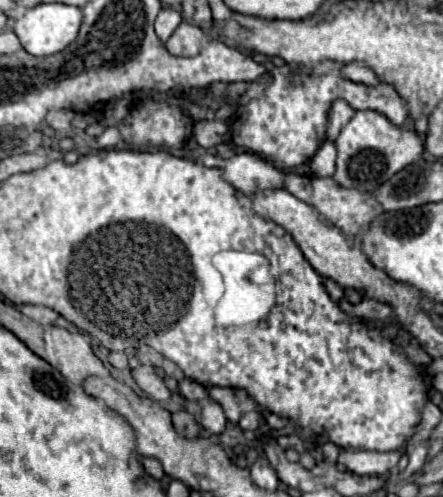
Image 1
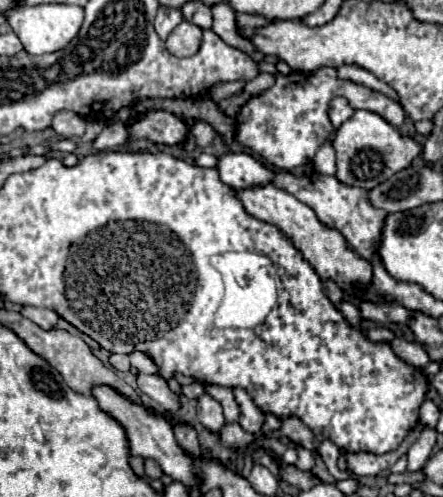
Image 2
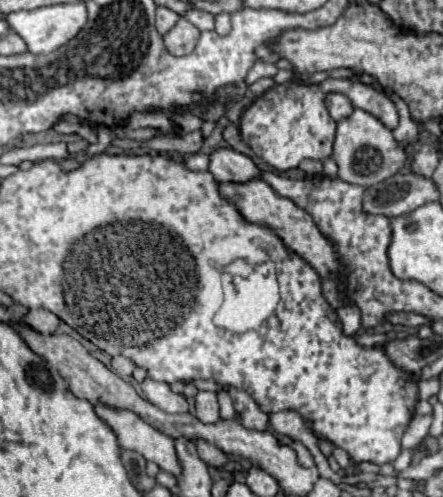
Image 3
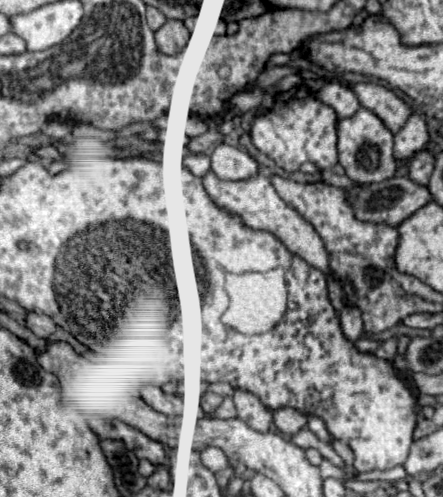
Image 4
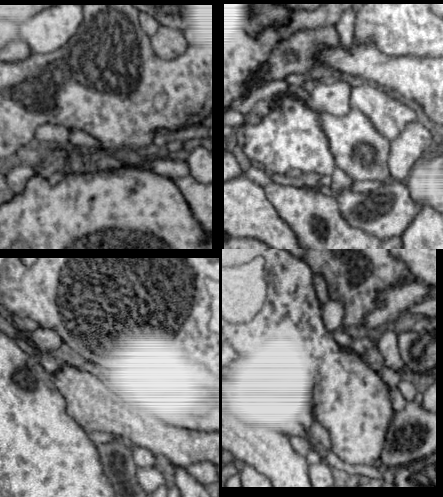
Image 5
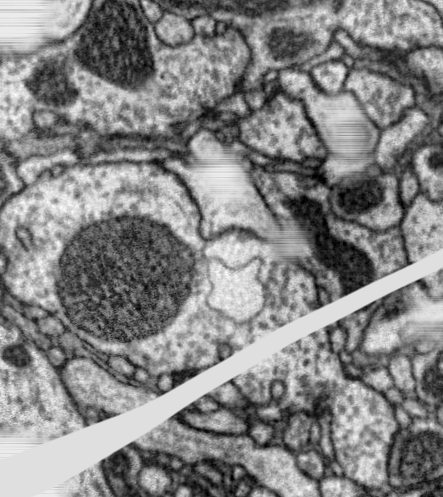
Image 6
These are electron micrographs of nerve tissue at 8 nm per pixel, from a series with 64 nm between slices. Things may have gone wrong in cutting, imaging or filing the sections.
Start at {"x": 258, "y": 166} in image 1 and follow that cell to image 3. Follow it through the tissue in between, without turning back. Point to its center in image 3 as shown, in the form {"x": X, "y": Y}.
{"x": 226, "y": 165}

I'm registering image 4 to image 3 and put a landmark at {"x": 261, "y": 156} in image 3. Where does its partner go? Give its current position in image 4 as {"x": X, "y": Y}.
{"x": 270, "y": 157}

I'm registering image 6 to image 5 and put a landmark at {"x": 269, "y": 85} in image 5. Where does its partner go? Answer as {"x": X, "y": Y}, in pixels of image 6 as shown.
{"x": 263, "y": 71}

